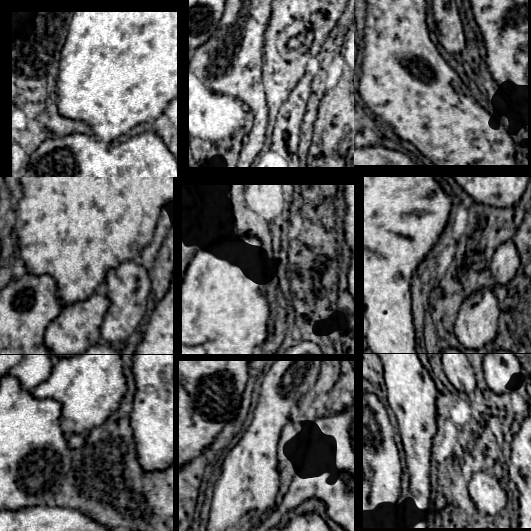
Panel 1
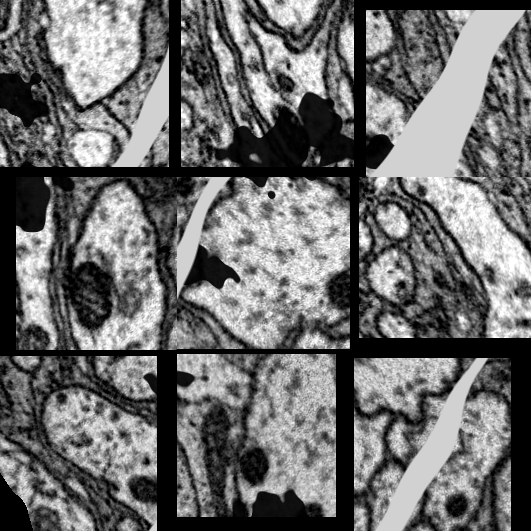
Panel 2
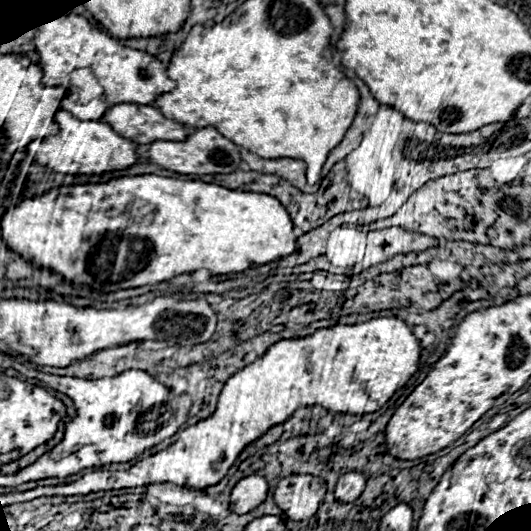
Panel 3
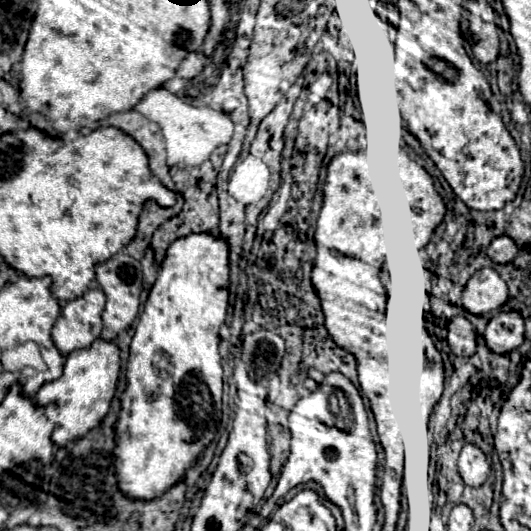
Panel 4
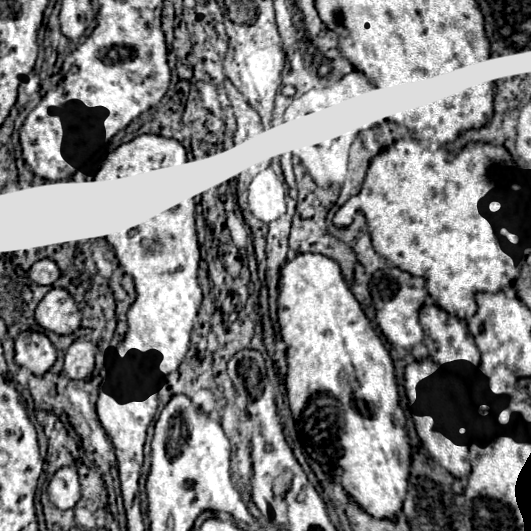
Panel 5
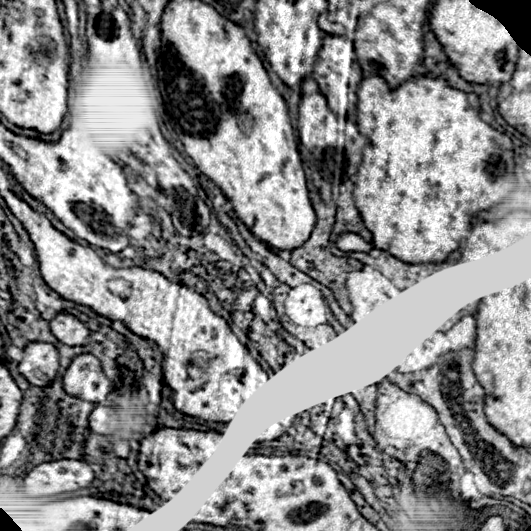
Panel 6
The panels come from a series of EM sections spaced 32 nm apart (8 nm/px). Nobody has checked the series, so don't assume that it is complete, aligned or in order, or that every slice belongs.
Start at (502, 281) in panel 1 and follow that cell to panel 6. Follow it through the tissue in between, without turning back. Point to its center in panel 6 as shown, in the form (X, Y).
(102, 420)

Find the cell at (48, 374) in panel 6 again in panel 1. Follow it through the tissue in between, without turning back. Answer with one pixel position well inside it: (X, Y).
(501, 369)

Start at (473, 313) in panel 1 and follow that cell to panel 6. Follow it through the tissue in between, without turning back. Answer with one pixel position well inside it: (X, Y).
(84, 378)

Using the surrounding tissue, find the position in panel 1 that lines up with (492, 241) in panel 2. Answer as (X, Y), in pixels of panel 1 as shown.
(380, 294)

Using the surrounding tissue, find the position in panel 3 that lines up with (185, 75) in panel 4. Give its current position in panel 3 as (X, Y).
(418, 131)

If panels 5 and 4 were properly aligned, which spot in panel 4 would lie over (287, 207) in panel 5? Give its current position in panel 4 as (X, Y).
(226, 191)

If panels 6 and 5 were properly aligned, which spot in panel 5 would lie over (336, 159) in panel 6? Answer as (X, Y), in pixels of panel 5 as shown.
(390, 288)

